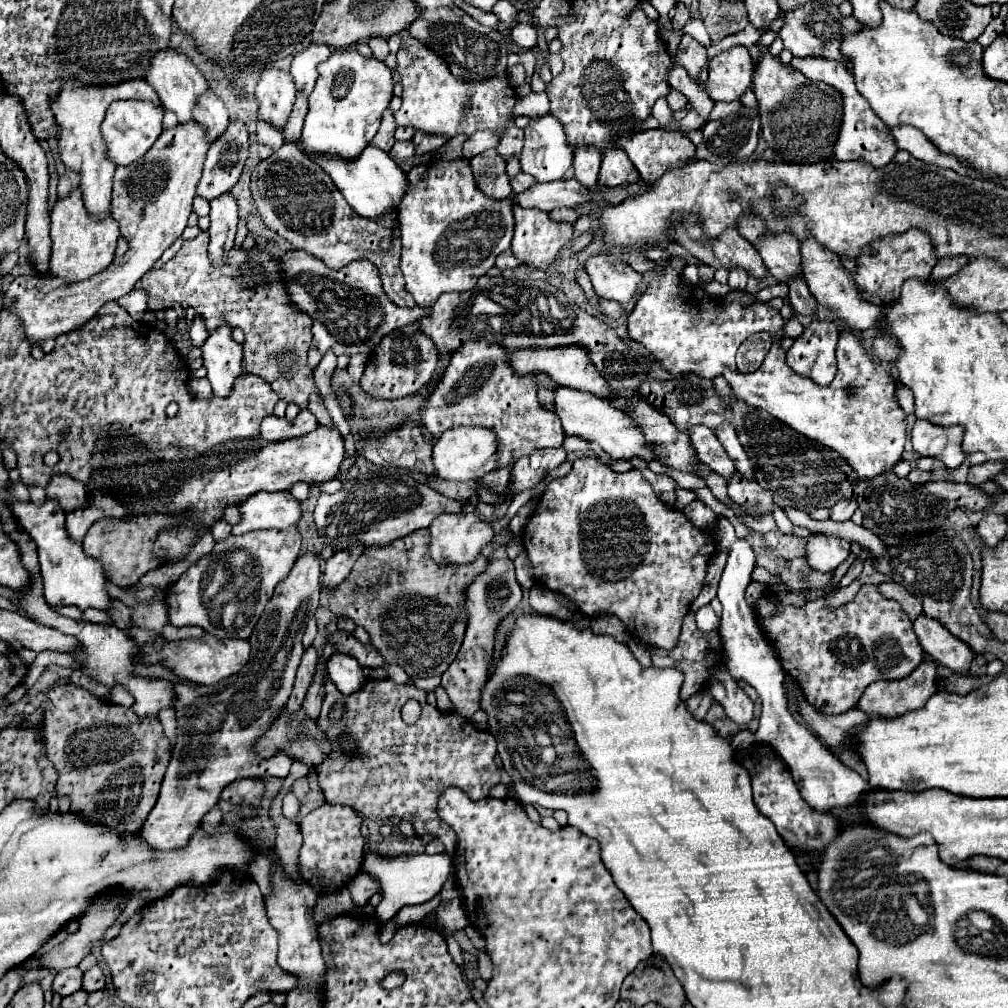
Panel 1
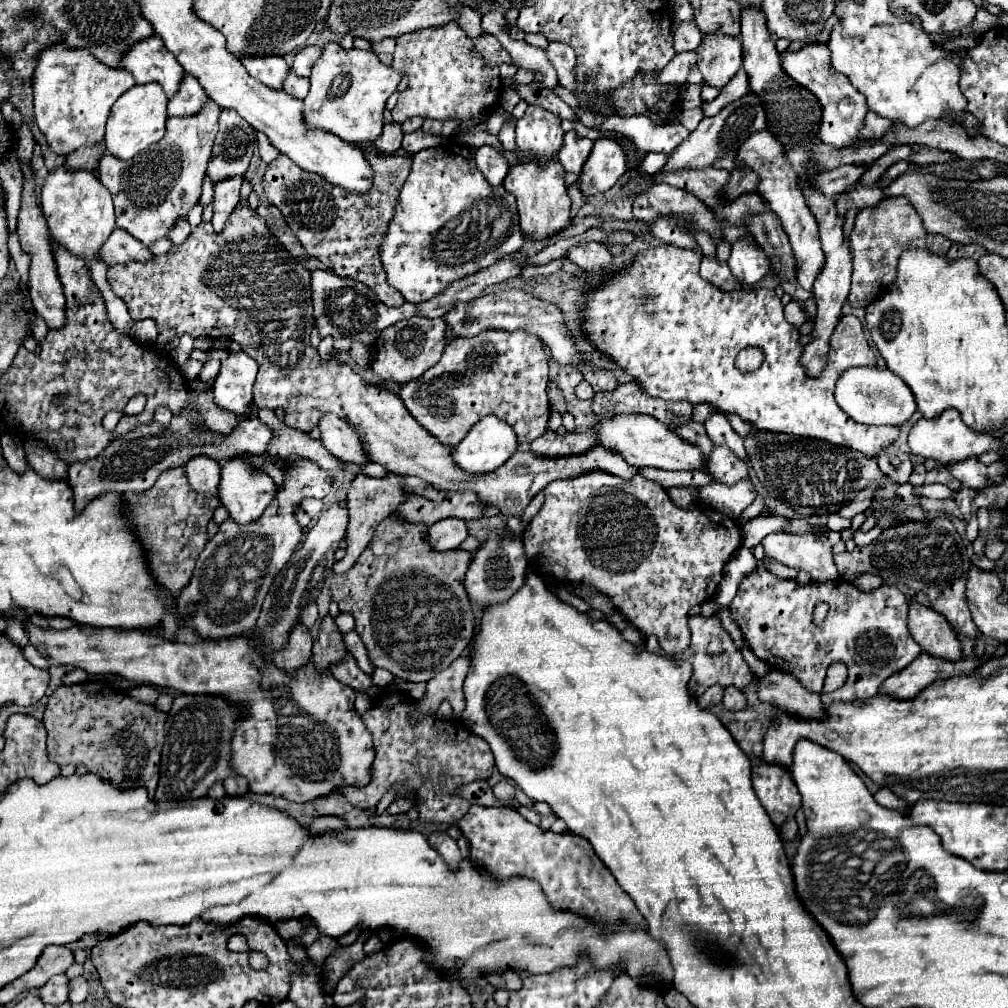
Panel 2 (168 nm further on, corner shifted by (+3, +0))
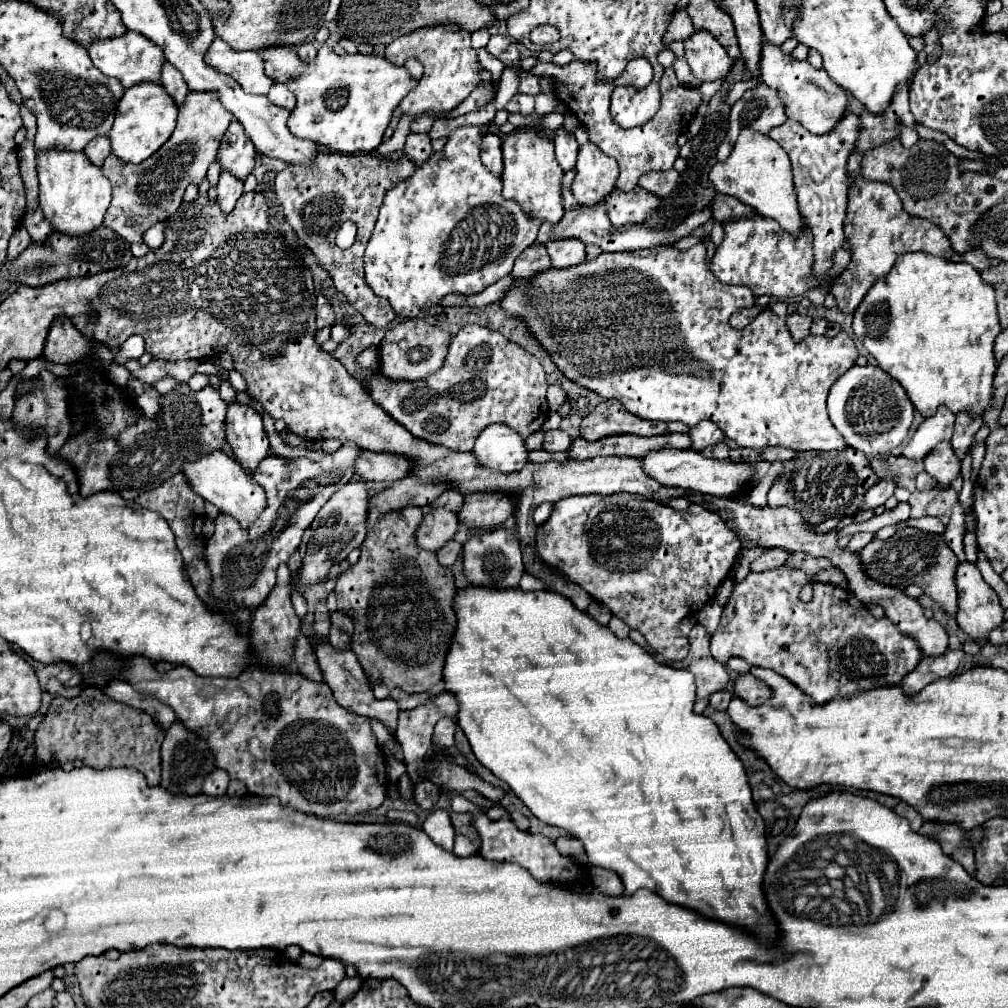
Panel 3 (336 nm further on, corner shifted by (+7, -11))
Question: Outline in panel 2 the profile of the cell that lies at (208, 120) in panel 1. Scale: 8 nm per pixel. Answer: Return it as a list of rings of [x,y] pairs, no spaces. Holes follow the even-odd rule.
[[[184,74],[184,80],[180,82],[180,88],[176,96],[168,102],[168,117],[192,116],[200,112],[204,102],[208,100],[204,88],[200,88],[198,80],[190,74]]]

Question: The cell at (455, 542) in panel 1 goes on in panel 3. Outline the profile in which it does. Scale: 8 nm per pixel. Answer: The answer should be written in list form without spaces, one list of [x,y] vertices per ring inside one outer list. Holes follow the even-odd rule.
[[[446,509],[430,511],[428,515],[424,515],[424,521],[416,531],[418,547],[424,551],[438,553],[448,541],[452,541],[456,527],[458,527],[458,519],[452,511]]]

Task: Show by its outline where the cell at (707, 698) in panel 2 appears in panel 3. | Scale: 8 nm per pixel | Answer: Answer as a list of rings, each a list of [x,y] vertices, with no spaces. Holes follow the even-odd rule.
[[[728,691],[712,693],[712,695],[710,695],[710,707],[718,709],[718,711],[726,711],[726,707],[728,707],[728,703],[730,703],[730,699],[732,699],[732,697],[734,697],[734,695],[732,695],[732,693],[728,693]]]

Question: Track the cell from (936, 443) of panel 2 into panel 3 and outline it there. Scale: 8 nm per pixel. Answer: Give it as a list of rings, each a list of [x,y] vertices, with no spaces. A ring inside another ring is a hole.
[[[938,407],[934,417],[922,421],[910,443],[904,447],[904,457],[910,461],[924,461],[924,457],[942,441],[952,439],[954,415],[946,407]]]

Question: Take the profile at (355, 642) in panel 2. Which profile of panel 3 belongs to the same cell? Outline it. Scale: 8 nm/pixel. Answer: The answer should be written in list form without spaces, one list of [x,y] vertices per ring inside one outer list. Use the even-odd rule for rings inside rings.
[[[332,627],[328,641],[330,641],[330,645],[332,645],[334,649],[350,649],[350,635],[346,635],[342,629]]]

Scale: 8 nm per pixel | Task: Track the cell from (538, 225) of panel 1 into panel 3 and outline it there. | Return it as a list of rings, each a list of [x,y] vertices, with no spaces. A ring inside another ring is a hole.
[[[516,129],[516,133],[506,135],[502,143],[504,153],[504,173],[502,173],[502,195],[504,199],[516,201],[522,211],[538,221],[544,223],[558,223],[564,215],[562,205],[562,171],[554,157],[554,143],[552,139],[540,139],[540,135],[532,135],[532,131]]]

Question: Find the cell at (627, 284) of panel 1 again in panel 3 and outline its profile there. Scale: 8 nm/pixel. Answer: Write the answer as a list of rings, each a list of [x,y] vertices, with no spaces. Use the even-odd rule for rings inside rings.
[[[566,239],[566,241],[552,241],[546,245],[548,255],[552,259],[552,267],[556,269],[566,269],[566,267],[574,267],[578,263],[586,261],[586,251],[584,251],[584,243],[580,243],[578,239]]]

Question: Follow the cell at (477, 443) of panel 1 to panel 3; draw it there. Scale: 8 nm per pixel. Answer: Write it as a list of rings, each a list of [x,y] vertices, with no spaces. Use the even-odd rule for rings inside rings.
[[[488,425],[472,449],[480,467],[500,473],[514,473],[528,461],[524,439],[508,425]]]

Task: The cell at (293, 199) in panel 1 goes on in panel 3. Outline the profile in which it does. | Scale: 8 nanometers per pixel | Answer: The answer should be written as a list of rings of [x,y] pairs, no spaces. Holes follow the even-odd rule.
[[[320,153],[320,163],[316,163],[312,171],[304,171],[304,167],[286,167],[274,179],[276,199],[284,209],[284,219],[292,225],[298,239],[312,251],[318,265],[328,271],[334,287],[344,293],[348,303],[358,313],[362,313],[368,323],[378,327],[386,327],[396,317],[396,313],[392,311],[388,301],[372,293],[364,279],[364,247],[378,219],[378,209],[382,207],[386,191],[396,187],[402,179],[408,179],[412,173],[414,167],[406,157],[390,159],[370,153]],[[348,219],[358,225],[358,237],[354,245],[344,251],[338,249],[334,237],[340,225]]]

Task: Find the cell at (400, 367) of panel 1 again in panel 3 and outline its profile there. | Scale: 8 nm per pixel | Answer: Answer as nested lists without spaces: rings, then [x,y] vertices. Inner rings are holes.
[[[406,321],[386,331],[380,343],[380,375],[390,381],[420,381],[436,373],[446,357],[450,345],[450,333],[426,321]]]

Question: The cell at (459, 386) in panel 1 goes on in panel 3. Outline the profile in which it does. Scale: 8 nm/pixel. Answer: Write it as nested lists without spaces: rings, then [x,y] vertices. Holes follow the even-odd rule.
[[[464,325],[458,335],[452,339],[448,355],[440,371],[430,375],[420,383],[384,383],[376,373],[372,383],[366,387],[372,399],[400,425],[404,425],[414,437],[424,439],[434,445],[442,445],[452,451],[472,451],[476,437],[486,425],[504,423],[512,427],[522,439],[528,439],[534,431],[540,431],[546,417],[548,417],[548,403],[546,403],[546,373],[540,361],[522,349],[520,345],[504,339],[500,333],[490,331],[482,325]]]

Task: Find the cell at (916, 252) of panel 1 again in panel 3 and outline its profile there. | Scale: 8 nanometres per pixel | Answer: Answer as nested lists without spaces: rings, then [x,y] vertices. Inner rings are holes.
[[[856,153],[848,159],[848,175],[850,175],[850,191],[848,191],[848,215],[844,223],[844,233],[852,249],[852,257],[840,279],[834,283],[832,295],[836,297],[838,309],[842,313],[854,313],[870,287],[884,277],[894,261],[902,253],[910,251],[924,251],[942,259],[950,259],[954,255],[952,245],[942,235],[942,231],[928,223],[926,219],[912,217],[904,211],[900,197],[888,183],[874,183],[874,181],[858,181],[856,175]]]

